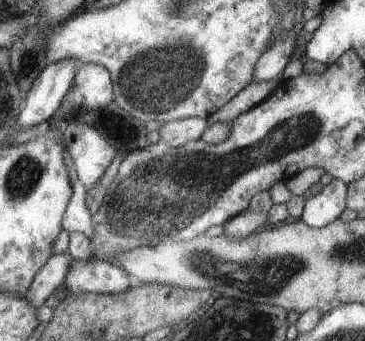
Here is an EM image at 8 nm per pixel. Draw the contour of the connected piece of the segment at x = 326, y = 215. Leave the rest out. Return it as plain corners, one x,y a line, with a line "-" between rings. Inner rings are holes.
332,179
315,196
307,195
300,219
313,228
322,228
340,218
346,209
348,184

